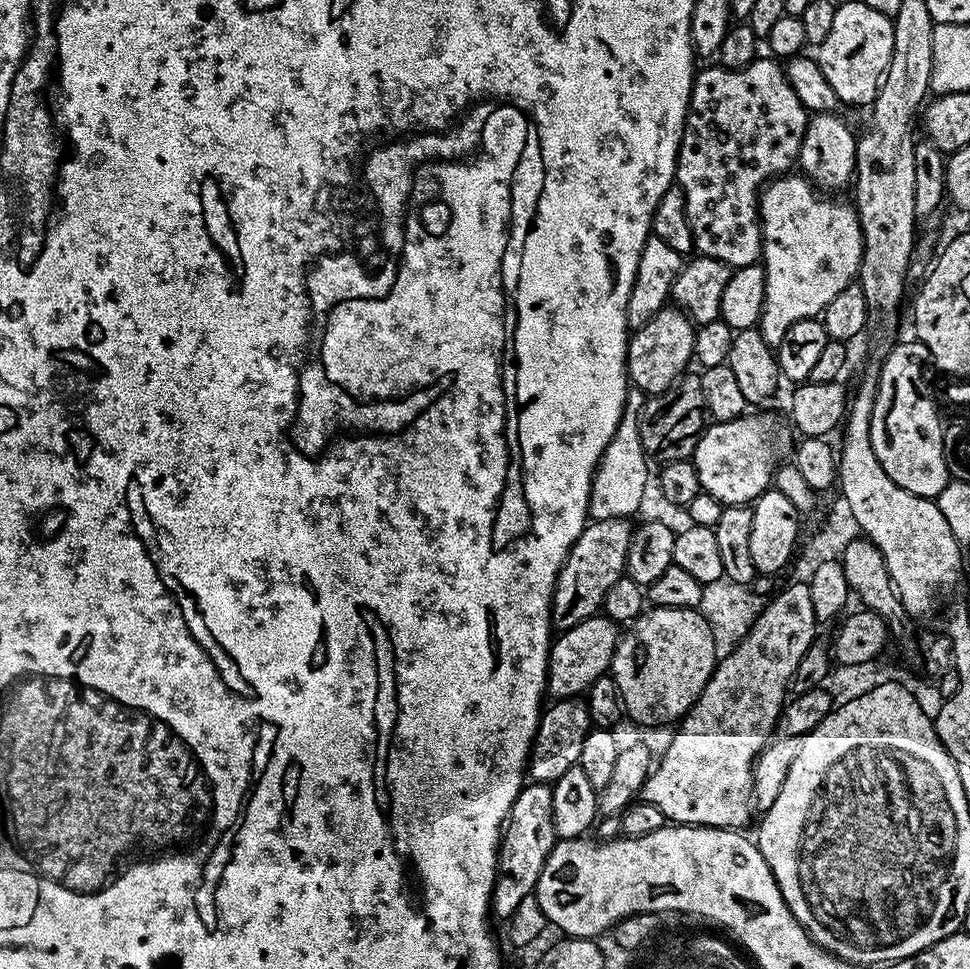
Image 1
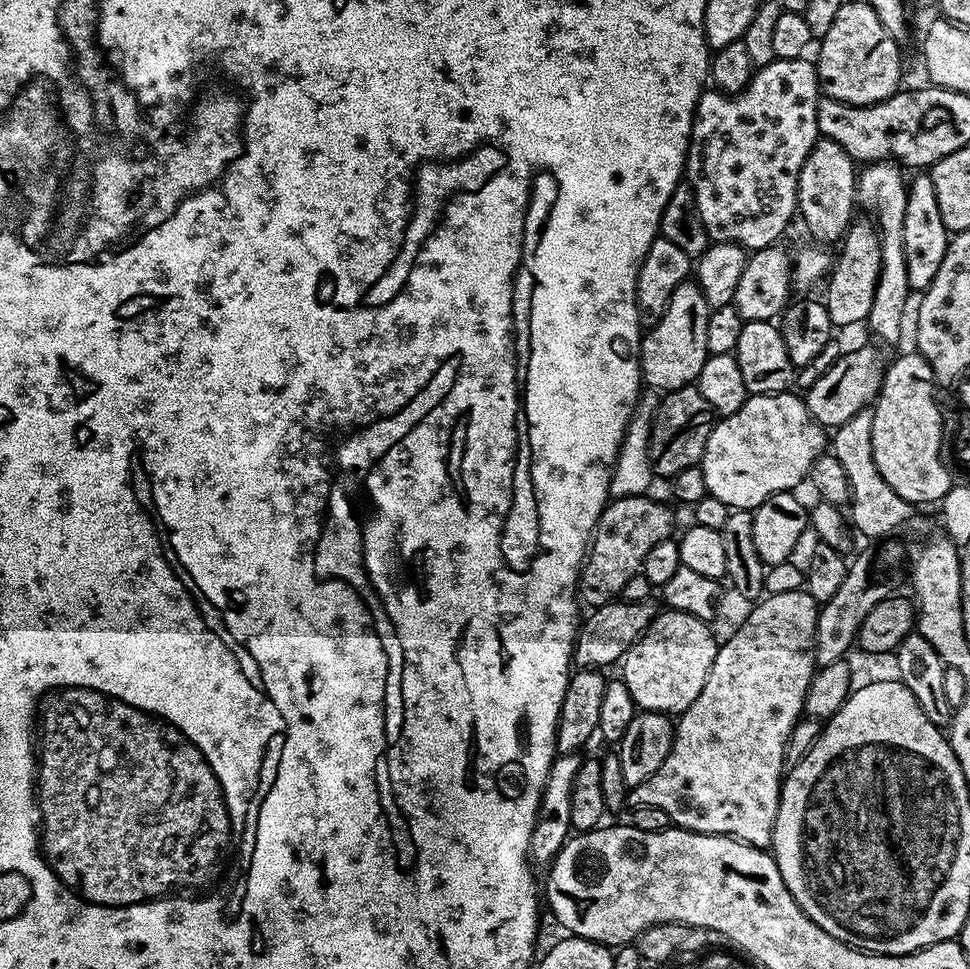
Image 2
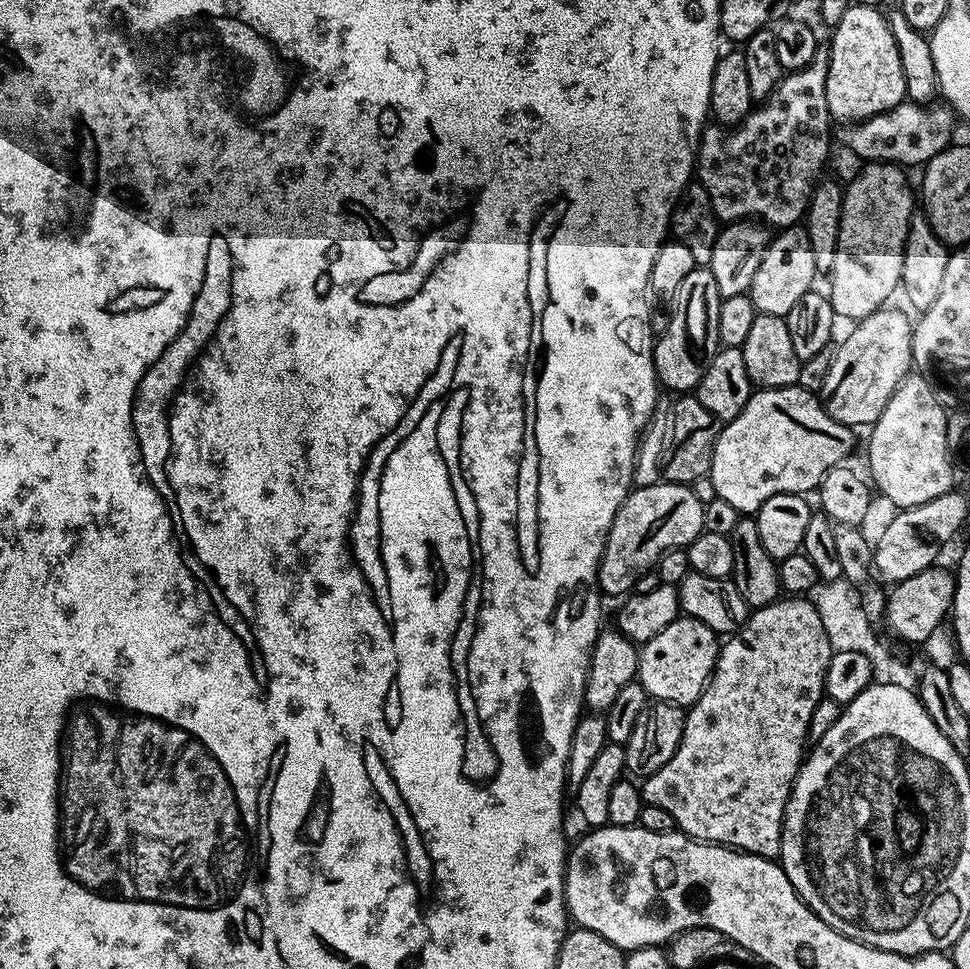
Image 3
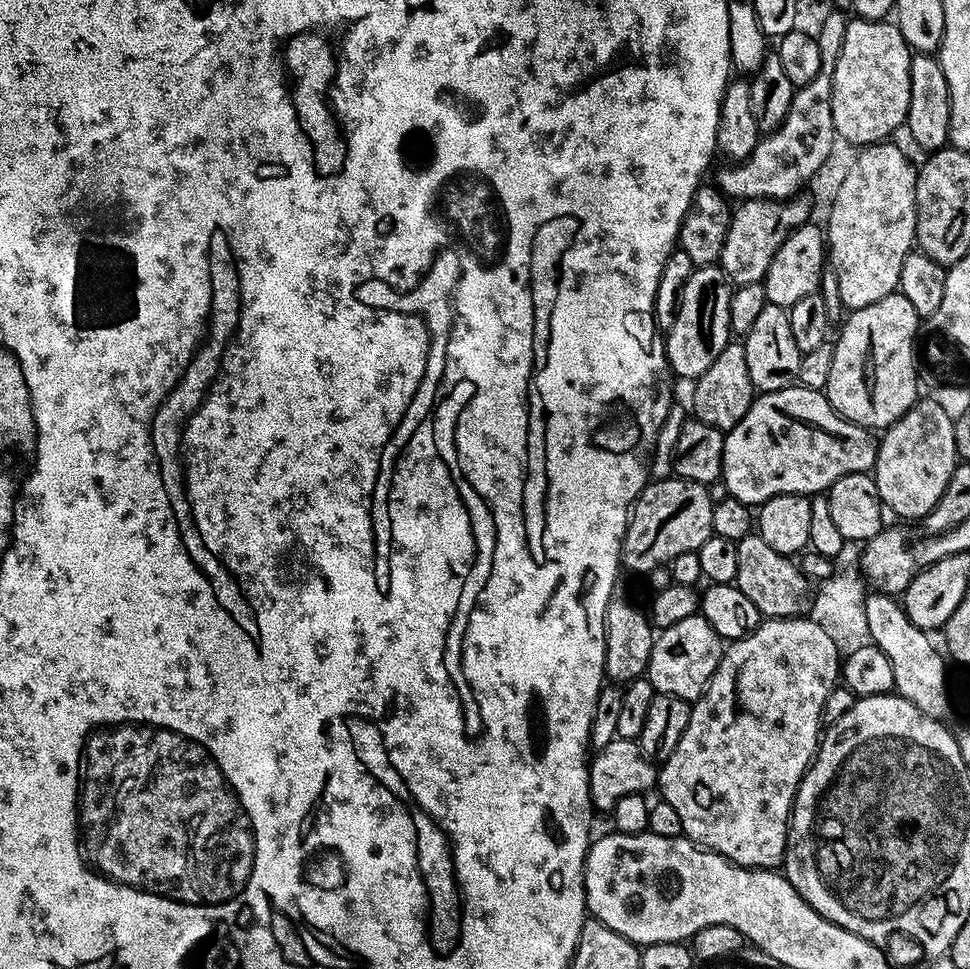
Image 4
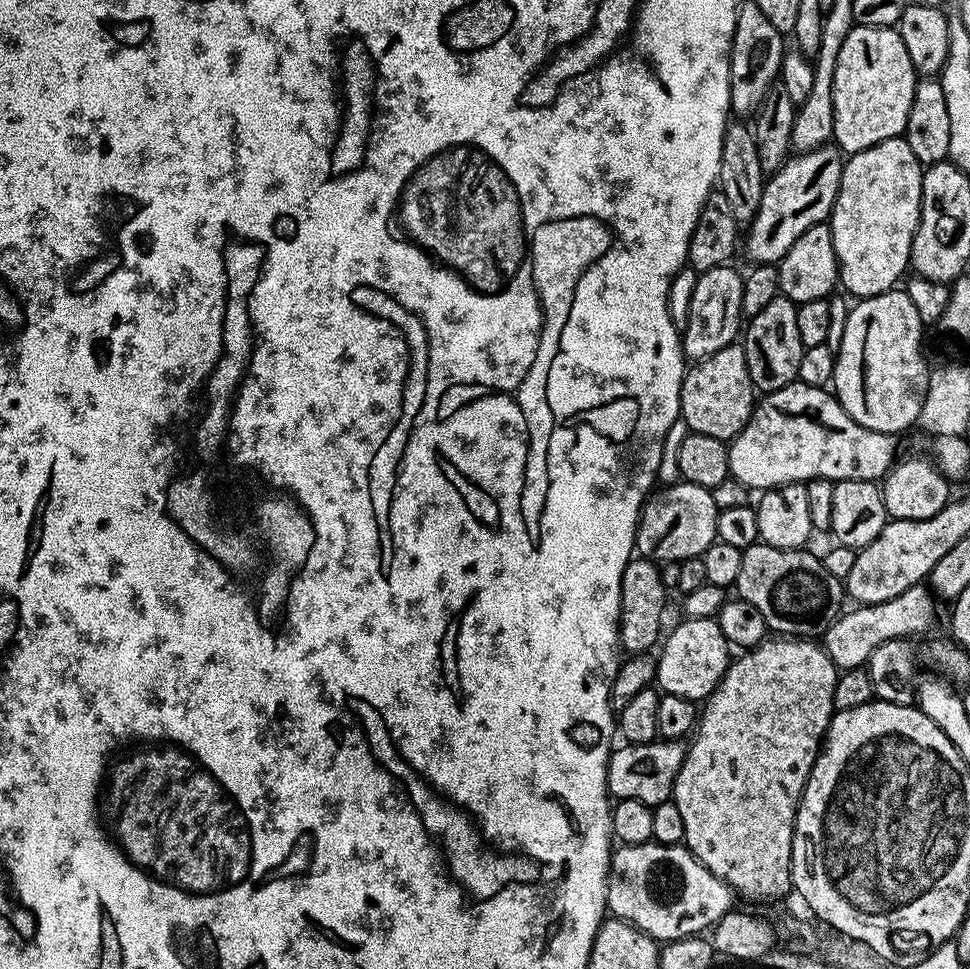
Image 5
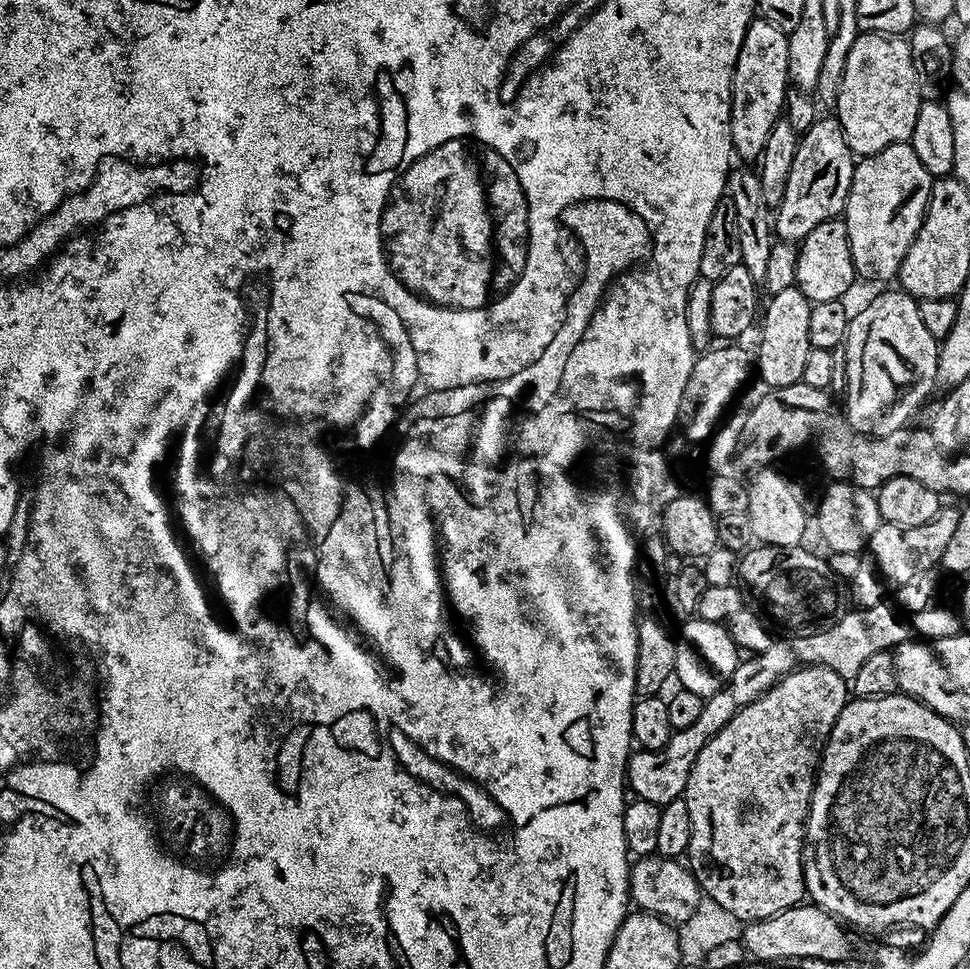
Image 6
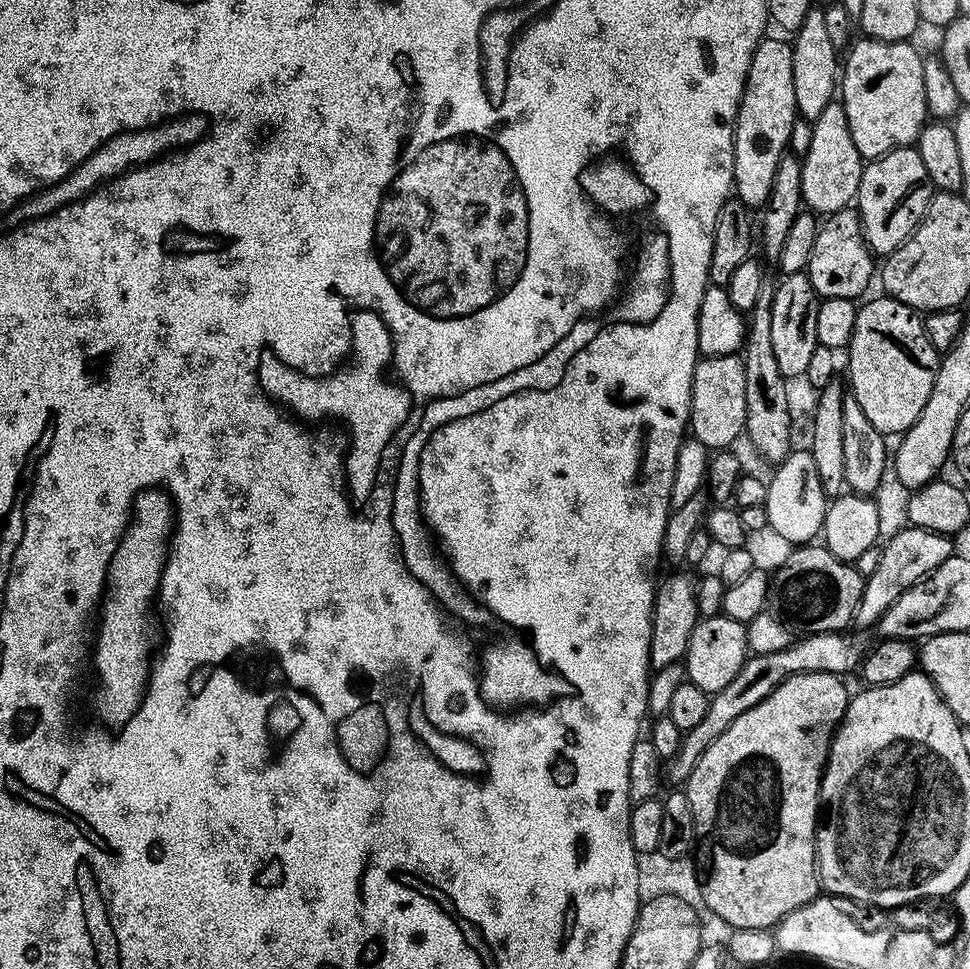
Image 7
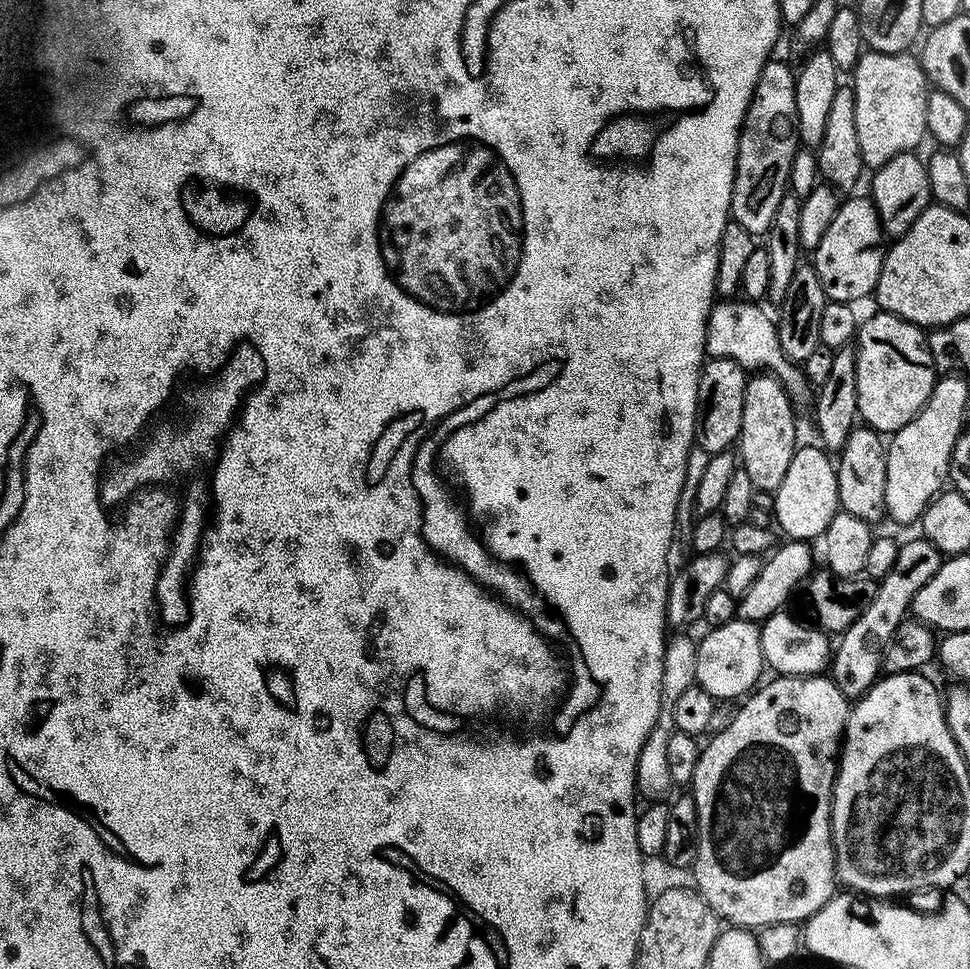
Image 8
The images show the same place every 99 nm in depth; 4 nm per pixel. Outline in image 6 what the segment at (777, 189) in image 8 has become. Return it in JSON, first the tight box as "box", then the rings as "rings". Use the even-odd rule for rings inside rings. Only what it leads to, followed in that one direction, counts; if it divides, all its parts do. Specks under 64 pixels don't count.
{"box":[730,18,790,161],"rings":[[[763,18],[753,19],[746,30],[742,50],[738,50],[738,62],[732,75],[732,113],[730,114],[730,134],[732,150],[744,160],[759,161],[764,153],[766,138],[774,130],[774,122],[782,119],[785,100],[790,89],[790,46],[788,33],[770,26]]]}

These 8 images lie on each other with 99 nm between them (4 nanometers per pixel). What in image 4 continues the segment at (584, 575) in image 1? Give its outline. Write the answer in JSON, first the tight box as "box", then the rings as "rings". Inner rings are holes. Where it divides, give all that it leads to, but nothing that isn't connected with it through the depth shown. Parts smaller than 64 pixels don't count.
{"box":[620,478,714,574],"rings":[[[679,478],[653,479],[644,485],[628,517],[628,529],[622,542],[620,563],[632,572],[646,574],[657,564],[668,564],[687,552],[699,552],[702,542],[714,534],[712,505],[707,487]]]}

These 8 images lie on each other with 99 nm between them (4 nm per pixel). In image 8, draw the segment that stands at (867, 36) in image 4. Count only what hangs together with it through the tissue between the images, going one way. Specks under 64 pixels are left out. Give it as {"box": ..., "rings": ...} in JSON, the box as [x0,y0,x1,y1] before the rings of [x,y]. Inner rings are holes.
{"box":[850,50,930,170],"rings":[[[871,50],[865,51],[864,55],[860,57],[855,68],[850,73],[850,86],[854,90],[854,126],[858,126],[858,150],[862,150],[862,158],[865,165],[869,169],[875,170],[881,168],[886,162],[890,162],[890,158],[894,158],[903,152],[911,152],[919,149],[919,144],[926,140],[928,136],[928,127],[926,126],[926,98],[930,91],[930,81],[924,74],[924,67],[920,65],[919,59],[915,55],[909,54],[907,51],[903,52],[874,52]]]}

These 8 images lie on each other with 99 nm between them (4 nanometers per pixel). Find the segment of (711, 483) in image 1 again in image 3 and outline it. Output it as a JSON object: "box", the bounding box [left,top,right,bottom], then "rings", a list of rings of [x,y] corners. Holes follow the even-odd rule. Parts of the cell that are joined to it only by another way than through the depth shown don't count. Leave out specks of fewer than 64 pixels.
{"box":[710,386,852,514],"rings":[[[793,386],[753,391],[744,409],[721,427],[716,438],[710,473],[716,495],[730,502],[730,506],[734,506],[741,514],[754,514],[779,492],[808,494],[811,488],[812,491],[819,489],[824,475],[849,459],[852,432],[849,425],[830,418],[819,395],[805,388]]]}

